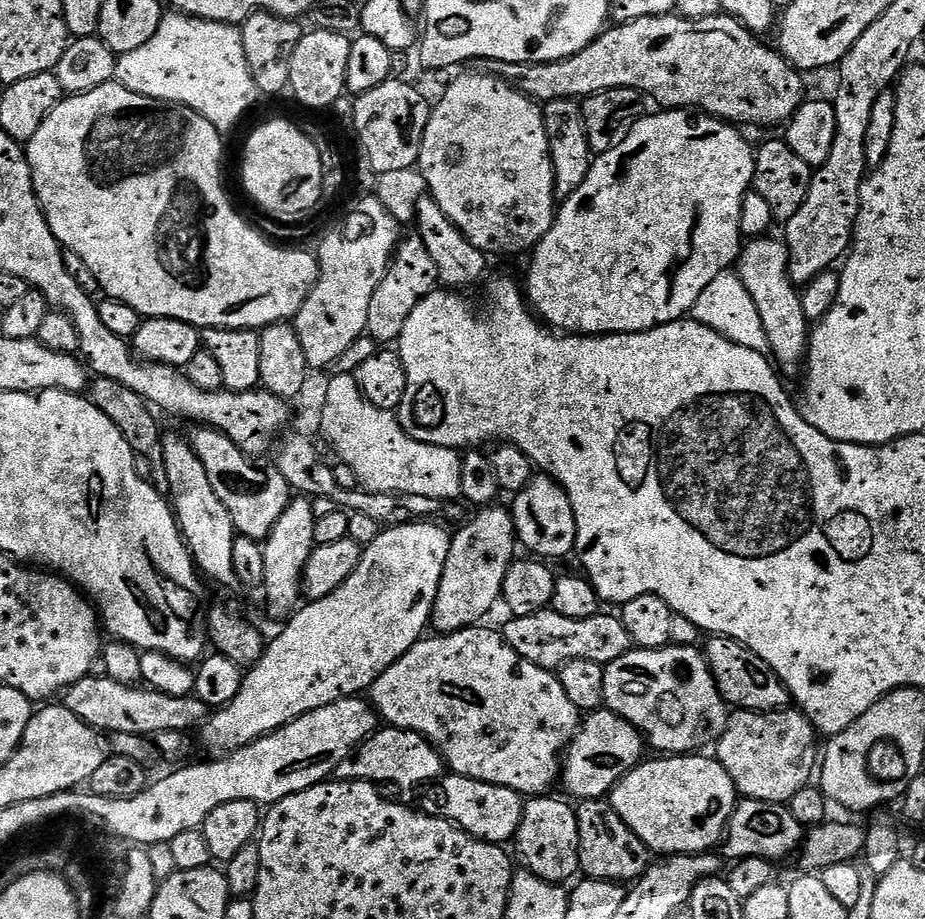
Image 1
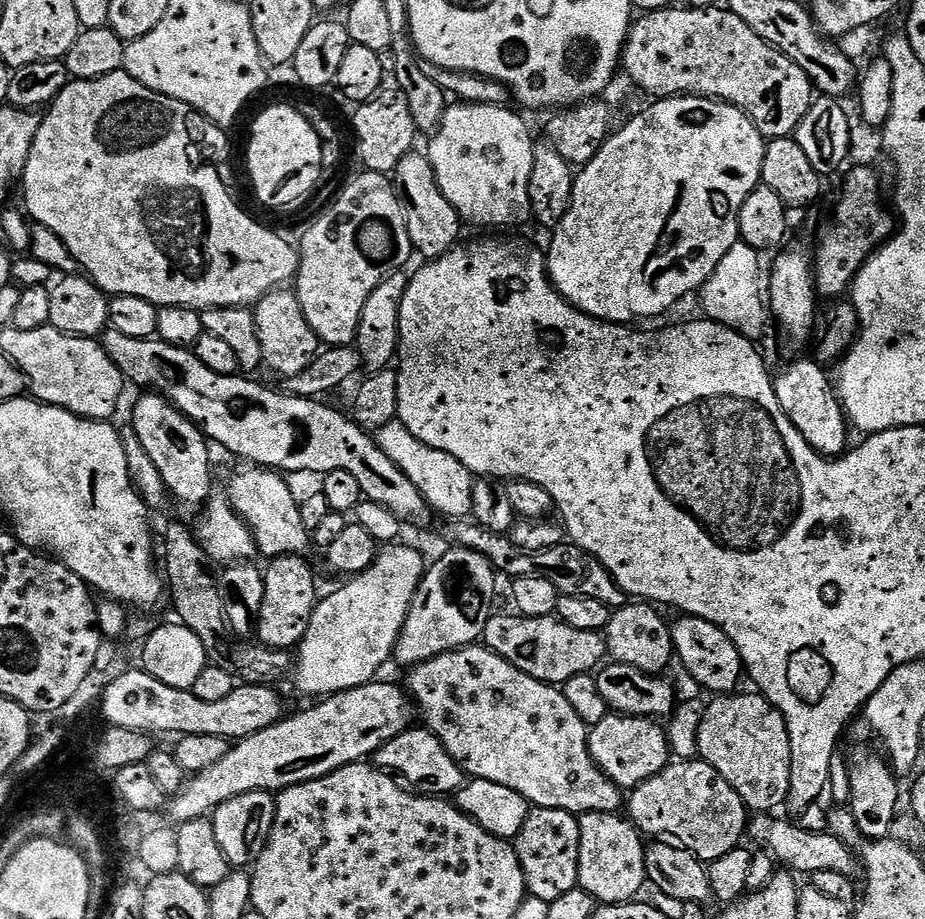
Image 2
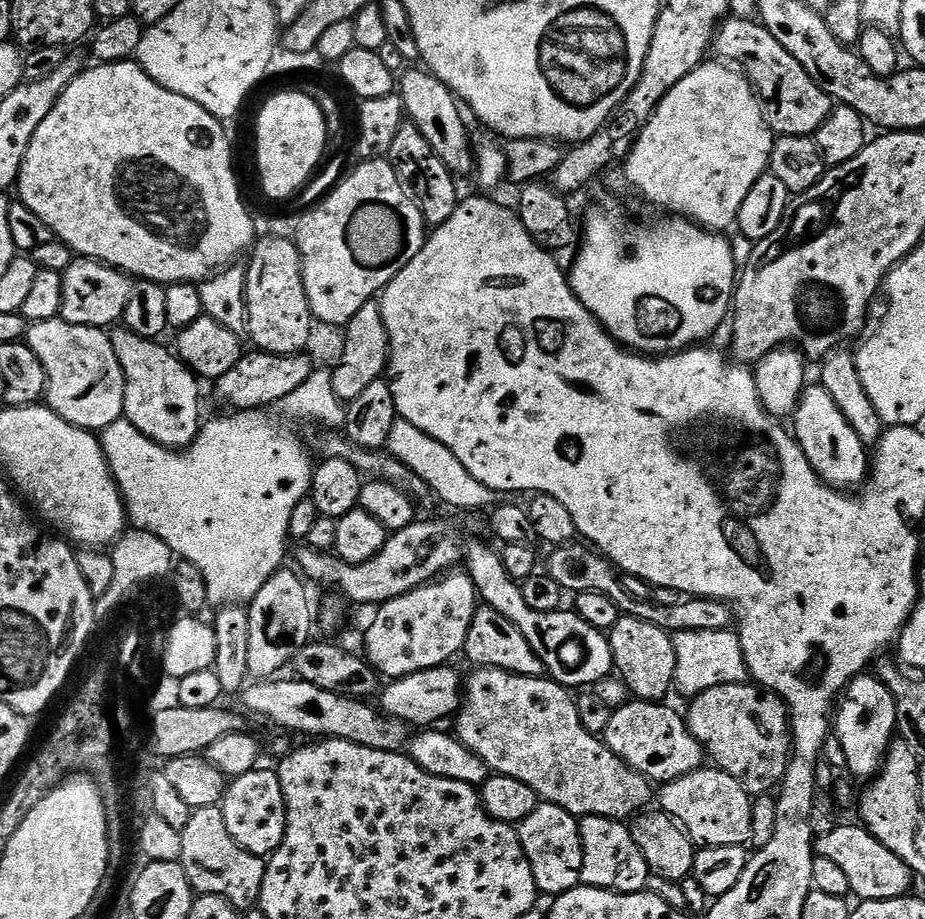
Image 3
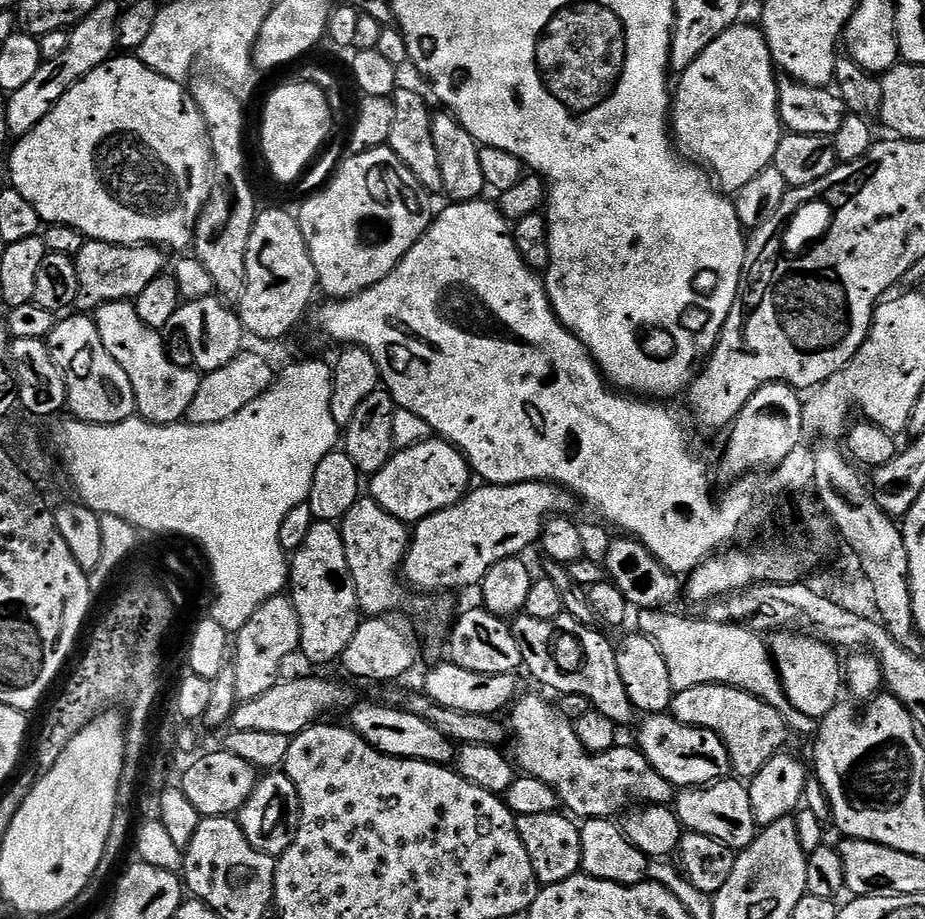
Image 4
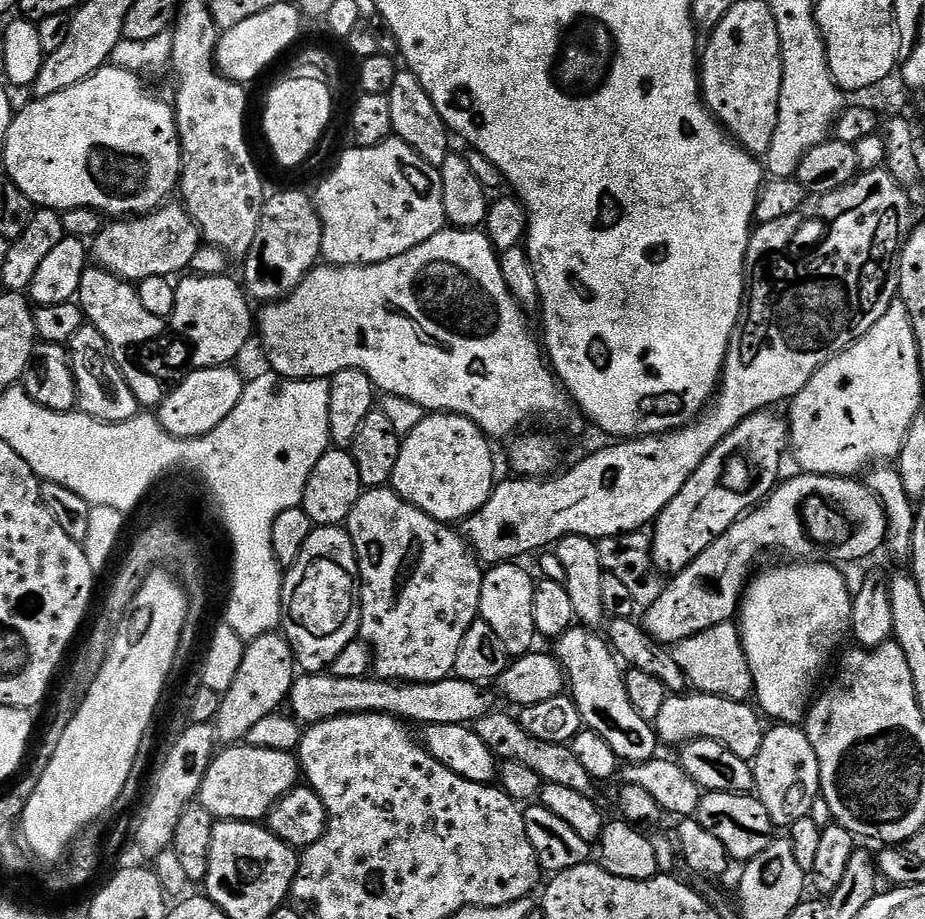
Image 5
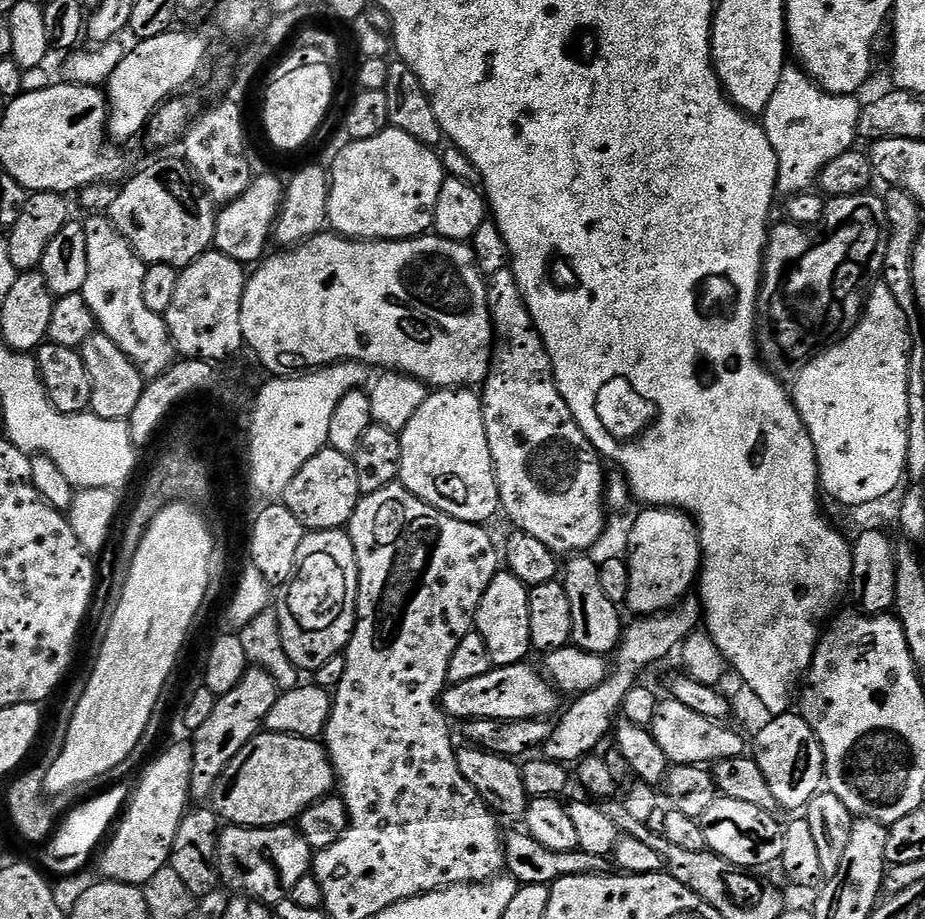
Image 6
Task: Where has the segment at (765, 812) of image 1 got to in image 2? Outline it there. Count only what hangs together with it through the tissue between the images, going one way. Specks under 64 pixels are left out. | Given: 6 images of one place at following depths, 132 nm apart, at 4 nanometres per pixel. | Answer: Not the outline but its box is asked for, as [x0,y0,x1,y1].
[746,814,857,877]

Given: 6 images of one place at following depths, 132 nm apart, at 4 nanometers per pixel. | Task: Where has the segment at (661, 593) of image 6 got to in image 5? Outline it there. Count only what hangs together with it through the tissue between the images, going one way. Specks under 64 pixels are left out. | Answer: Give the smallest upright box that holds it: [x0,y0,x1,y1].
[650,410,790,578]

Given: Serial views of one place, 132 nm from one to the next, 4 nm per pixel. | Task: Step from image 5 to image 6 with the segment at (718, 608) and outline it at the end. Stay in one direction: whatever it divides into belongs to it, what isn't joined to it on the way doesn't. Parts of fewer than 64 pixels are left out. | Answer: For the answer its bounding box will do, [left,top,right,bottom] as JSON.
[542,598,702,766]

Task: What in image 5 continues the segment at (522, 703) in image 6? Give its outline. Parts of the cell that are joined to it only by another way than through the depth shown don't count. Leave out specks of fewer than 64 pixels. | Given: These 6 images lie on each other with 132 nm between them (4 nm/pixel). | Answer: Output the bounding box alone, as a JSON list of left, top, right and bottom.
[286,674,493,726]

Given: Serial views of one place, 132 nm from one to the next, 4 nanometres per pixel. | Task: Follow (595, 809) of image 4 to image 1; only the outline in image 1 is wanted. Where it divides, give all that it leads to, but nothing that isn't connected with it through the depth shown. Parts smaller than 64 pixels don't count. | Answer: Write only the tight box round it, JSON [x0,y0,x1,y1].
[370,626,582,798]

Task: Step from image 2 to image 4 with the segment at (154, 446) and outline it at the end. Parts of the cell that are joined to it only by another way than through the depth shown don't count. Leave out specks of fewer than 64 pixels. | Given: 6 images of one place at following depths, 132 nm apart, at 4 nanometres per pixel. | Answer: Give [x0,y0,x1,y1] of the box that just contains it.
[94,300,200,424]

